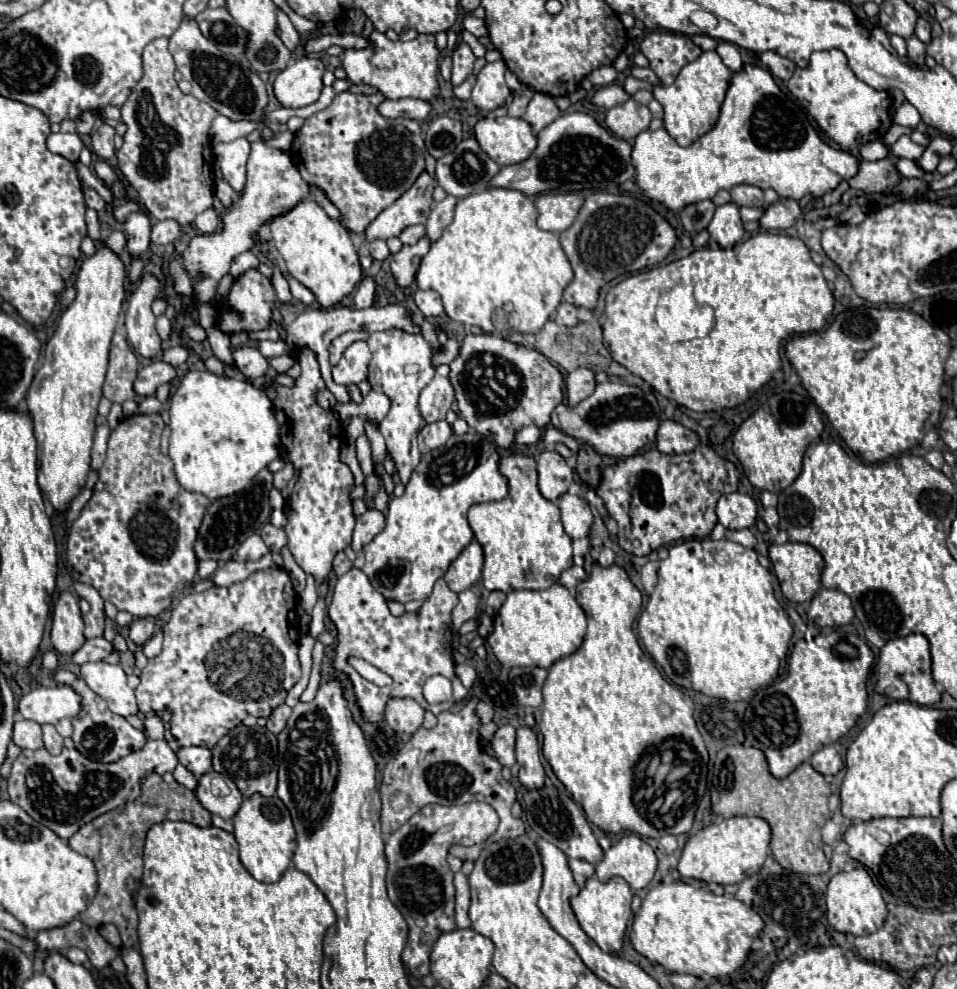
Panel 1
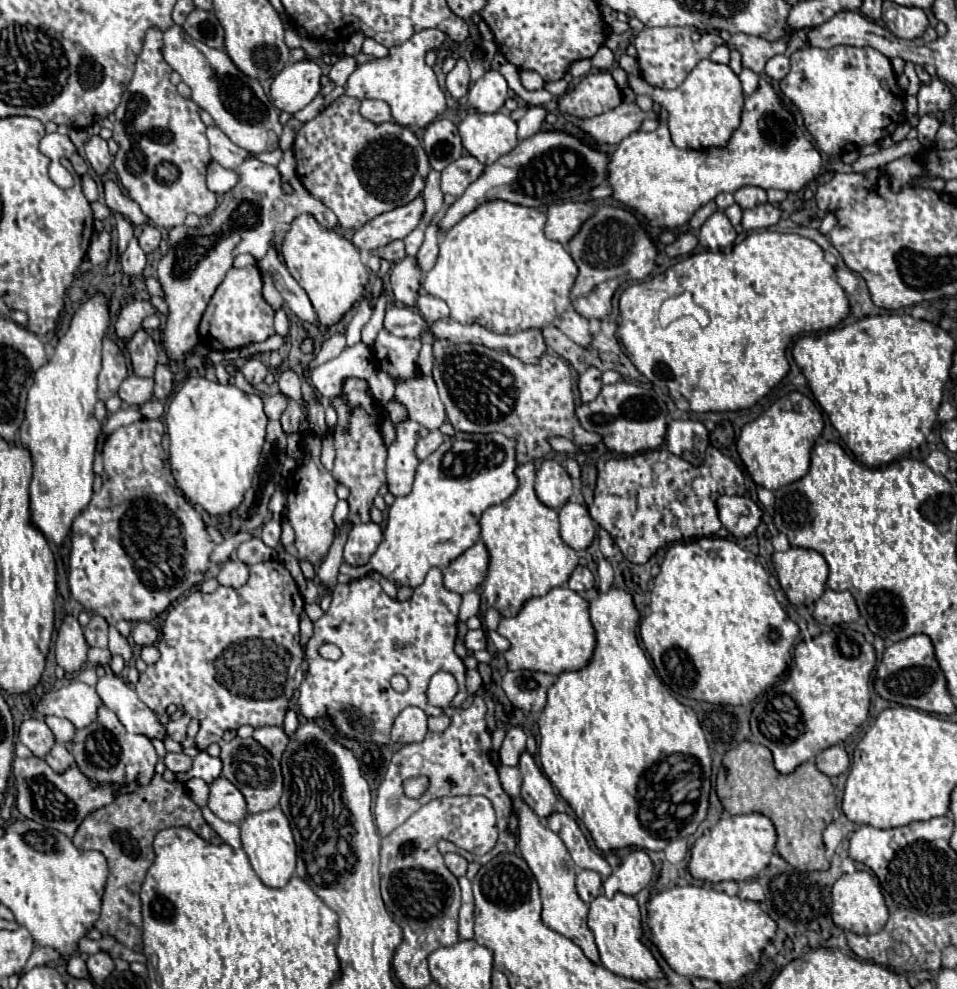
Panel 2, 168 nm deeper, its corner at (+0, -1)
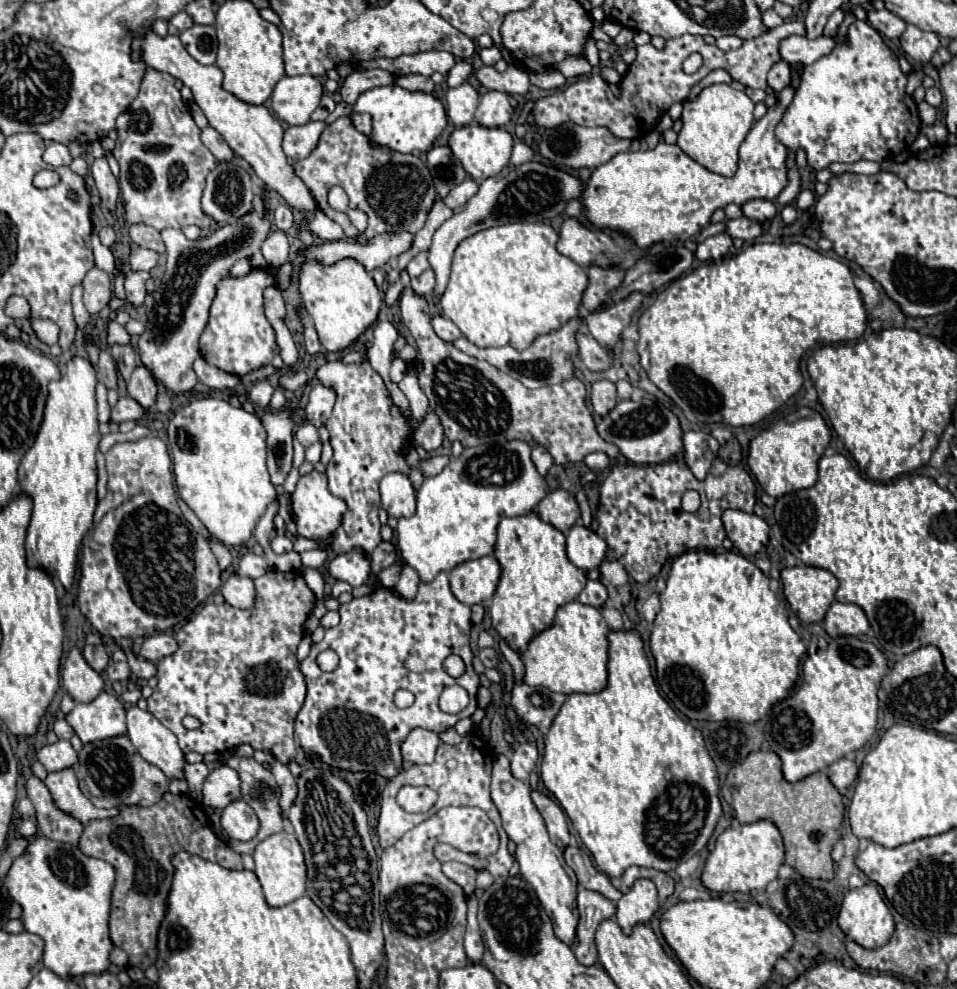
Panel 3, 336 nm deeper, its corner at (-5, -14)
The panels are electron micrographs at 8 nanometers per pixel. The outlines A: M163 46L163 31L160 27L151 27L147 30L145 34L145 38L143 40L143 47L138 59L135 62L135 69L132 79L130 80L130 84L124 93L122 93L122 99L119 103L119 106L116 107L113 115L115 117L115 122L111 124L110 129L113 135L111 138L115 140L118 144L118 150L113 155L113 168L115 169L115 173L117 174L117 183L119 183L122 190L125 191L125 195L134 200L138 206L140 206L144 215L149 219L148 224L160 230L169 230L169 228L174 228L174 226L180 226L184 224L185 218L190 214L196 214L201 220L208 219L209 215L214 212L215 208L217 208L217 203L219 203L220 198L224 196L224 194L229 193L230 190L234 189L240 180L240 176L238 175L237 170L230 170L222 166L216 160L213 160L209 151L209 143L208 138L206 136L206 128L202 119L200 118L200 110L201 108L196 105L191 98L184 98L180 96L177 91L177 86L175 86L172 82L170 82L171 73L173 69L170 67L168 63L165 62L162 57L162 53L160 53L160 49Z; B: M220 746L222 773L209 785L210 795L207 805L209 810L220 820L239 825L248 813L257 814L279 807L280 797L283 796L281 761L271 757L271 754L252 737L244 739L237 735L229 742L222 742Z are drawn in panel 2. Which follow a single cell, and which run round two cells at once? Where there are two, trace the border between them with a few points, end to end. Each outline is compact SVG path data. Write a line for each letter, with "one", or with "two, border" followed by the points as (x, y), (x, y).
A: two, border (212, 158), (206, 166), (205, 183), (206, 187), (219, 198)
B: two, border (221, 776), (223, 775), (243, 795), (249, 812)

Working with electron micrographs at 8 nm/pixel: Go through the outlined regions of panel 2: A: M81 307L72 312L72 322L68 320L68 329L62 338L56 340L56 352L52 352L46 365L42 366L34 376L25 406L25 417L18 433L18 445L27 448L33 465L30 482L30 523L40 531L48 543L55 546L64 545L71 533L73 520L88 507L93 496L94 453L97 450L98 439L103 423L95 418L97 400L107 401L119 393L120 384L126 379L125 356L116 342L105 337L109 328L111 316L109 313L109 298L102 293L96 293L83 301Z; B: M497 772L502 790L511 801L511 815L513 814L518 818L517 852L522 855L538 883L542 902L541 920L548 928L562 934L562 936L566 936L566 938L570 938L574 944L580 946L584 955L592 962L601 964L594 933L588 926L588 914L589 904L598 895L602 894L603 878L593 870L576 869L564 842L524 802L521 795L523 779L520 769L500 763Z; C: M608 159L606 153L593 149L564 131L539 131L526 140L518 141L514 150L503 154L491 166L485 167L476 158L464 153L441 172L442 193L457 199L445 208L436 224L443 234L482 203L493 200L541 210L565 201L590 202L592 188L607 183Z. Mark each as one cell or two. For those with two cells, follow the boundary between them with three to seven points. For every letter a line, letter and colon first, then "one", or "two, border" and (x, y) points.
A: two, border (104, 336), (101, 345), (100, 368), (96, 378), (96, 396), (99, 399)
B: two, border (576, 869), (574, 871), (575, 891), (588, 905)
C: two, border (484, 166), (479, 175), (457, 197)

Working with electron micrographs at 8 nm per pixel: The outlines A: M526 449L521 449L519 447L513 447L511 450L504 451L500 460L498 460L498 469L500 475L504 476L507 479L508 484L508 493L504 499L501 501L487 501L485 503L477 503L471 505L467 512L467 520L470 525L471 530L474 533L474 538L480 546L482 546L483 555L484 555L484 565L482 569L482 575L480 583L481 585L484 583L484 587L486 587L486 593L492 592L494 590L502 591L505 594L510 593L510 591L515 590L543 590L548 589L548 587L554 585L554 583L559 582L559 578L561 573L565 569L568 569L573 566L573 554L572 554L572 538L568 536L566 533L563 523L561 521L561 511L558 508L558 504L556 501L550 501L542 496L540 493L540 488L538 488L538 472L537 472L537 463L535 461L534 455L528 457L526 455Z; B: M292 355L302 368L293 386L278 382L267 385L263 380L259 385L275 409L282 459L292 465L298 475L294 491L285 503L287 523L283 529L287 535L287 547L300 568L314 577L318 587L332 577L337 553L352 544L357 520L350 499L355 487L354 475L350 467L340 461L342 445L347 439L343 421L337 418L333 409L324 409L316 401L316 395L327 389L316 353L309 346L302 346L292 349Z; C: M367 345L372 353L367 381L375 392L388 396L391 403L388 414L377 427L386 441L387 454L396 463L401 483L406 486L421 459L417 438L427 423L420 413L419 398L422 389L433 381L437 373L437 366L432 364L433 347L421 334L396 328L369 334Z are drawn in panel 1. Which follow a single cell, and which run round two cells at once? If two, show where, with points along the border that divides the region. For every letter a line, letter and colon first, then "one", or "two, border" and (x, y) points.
A: one
B: one
C: one

